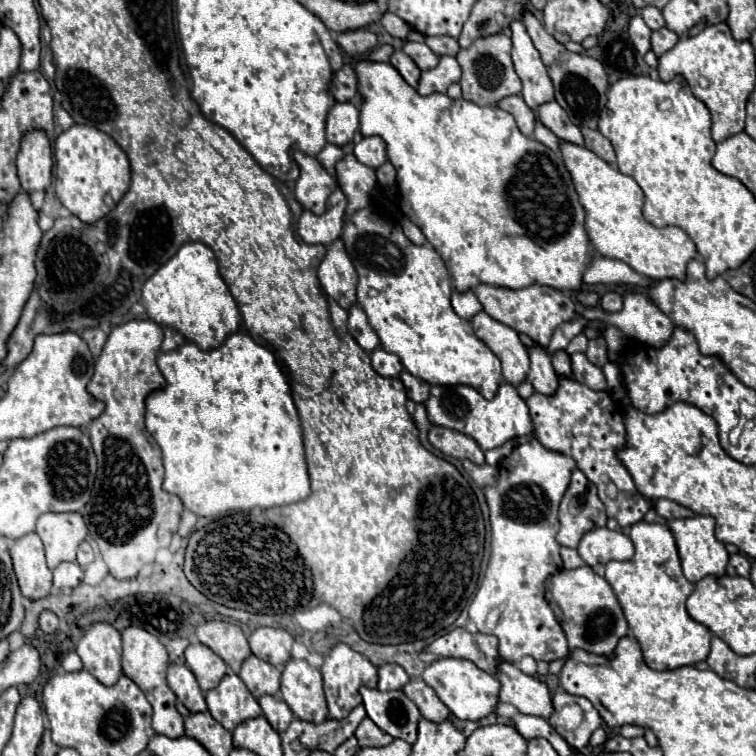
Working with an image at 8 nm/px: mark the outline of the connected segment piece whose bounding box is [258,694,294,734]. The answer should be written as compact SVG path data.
M262 696L260 700L260 708L262 708L262 712L264 712L264 716L266 716L266 720L272 724L272 728L274 730L278 730L280 734L284 734L286 732L286 728L288 728L288 724L292 722L292 710L288 708L288 704L282 700L282 698L278 698L278 696Z

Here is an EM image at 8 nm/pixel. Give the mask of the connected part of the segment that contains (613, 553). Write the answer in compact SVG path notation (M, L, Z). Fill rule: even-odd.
M594 528L586 532L578 544L578 554L588 566L606 564L610 560L630 560L634 556L632 540L616 530Z

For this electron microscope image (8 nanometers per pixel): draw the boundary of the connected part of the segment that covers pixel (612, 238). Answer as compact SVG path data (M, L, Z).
M562 142L560 150L566 168L572 176L574 188L580 196L580 204L586 210L586 232L594 248L606 258L626 262L632 270L652 280L664 280L664 278L684 280L688 262L694 260L698 254L692 238L678 226L656 228L644 220L642 216L644 192L634 182L634 178L612 168L588 148Z

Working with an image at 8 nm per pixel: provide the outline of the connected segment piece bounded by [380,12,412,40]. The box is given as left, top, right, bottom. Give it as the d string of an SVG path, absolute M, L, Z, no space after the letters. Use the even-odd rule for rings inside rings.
M386 12L384 16L382 16L382 26L388 30L388 34L392 34L394 38L406 38L408 36L408 32L412 30L402 18L398 18L396 14L392 14L392 12Z

